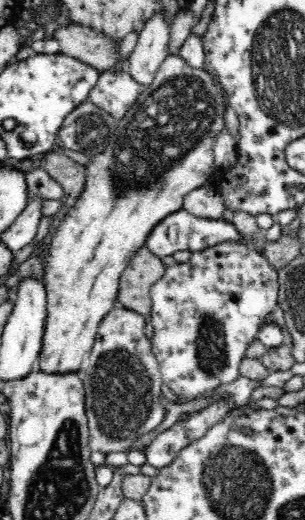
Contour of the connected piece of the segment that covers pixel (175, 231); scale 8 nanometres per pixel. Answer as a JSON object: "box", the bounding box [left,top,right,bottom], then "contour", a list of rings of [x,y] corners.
{"box":[144,210,248,258],"contour":[[[179,210],[165,216],[157,226],[153,226],[147,242],[144,247],[147,248],[153,255],[161,258],[172,256],[176,252],[189,251],[190,253],[204,251],[206,248],[211,248],[213,245],[222,243],[238,243],[239,245],[247,245],[248,240],[238,229],[233,222],[228,222],[225,219],[209,220],[203,219],[187,210]]]}

